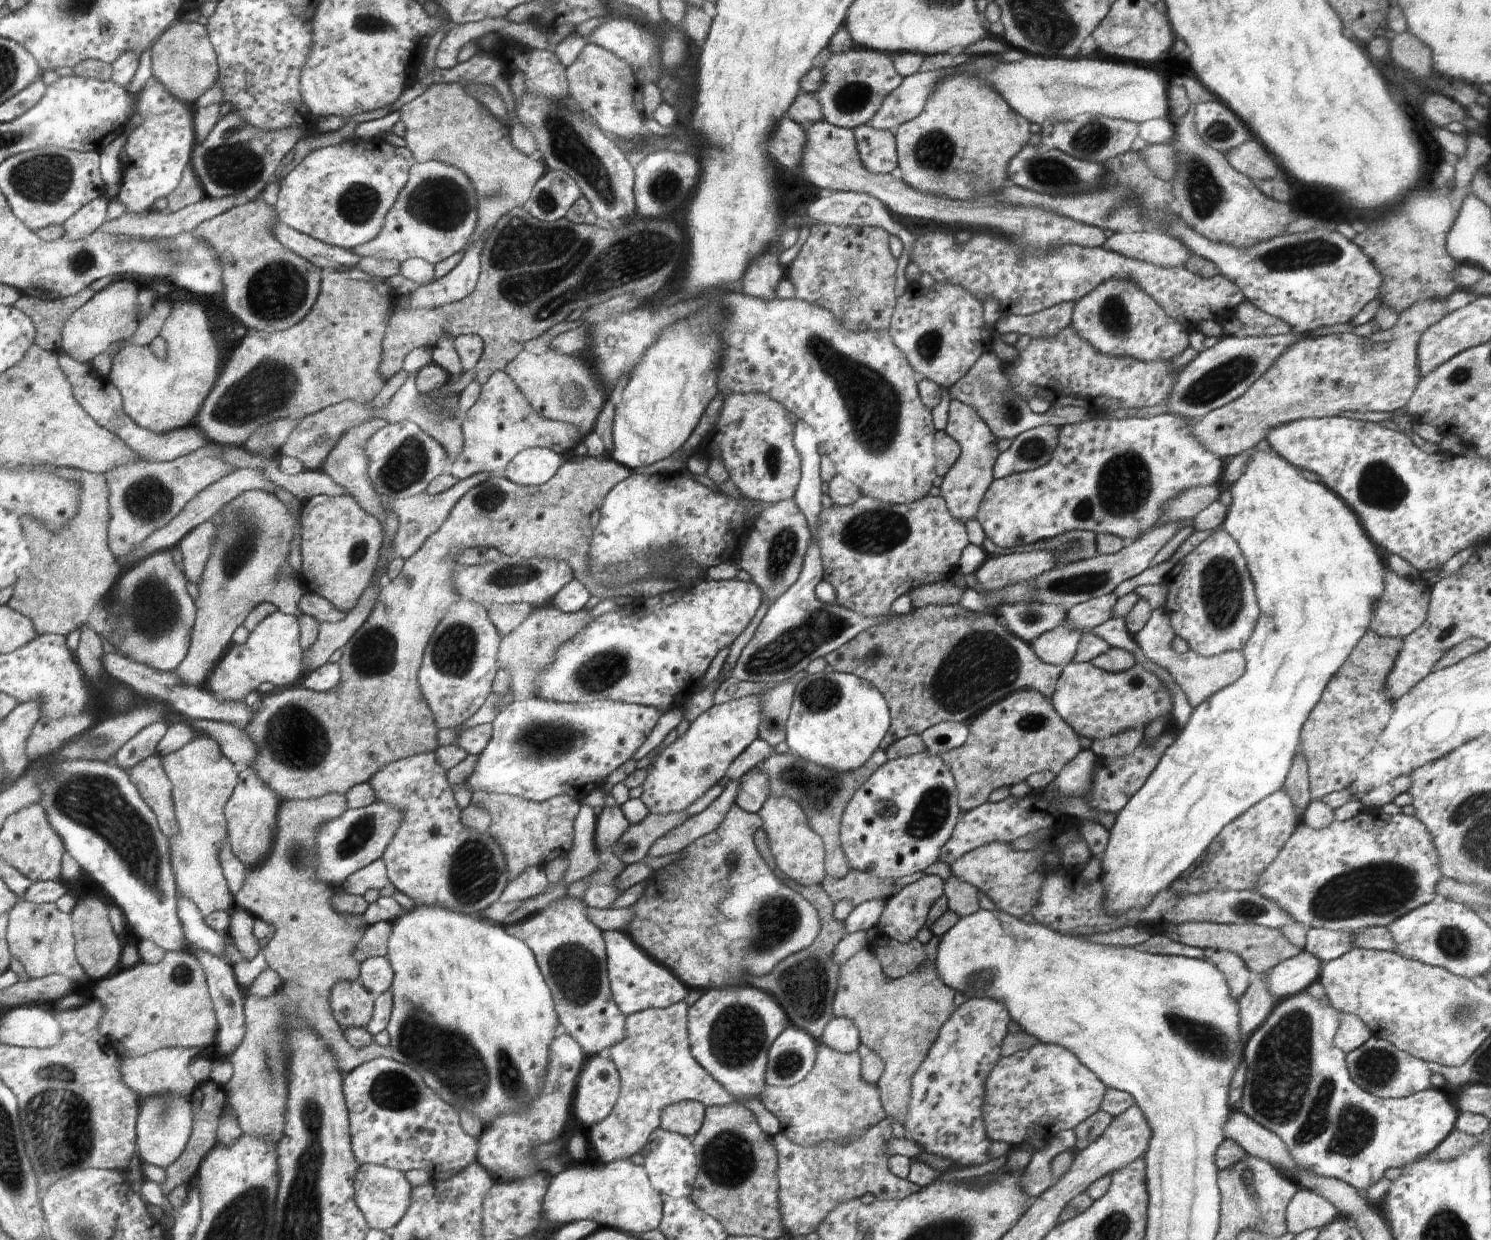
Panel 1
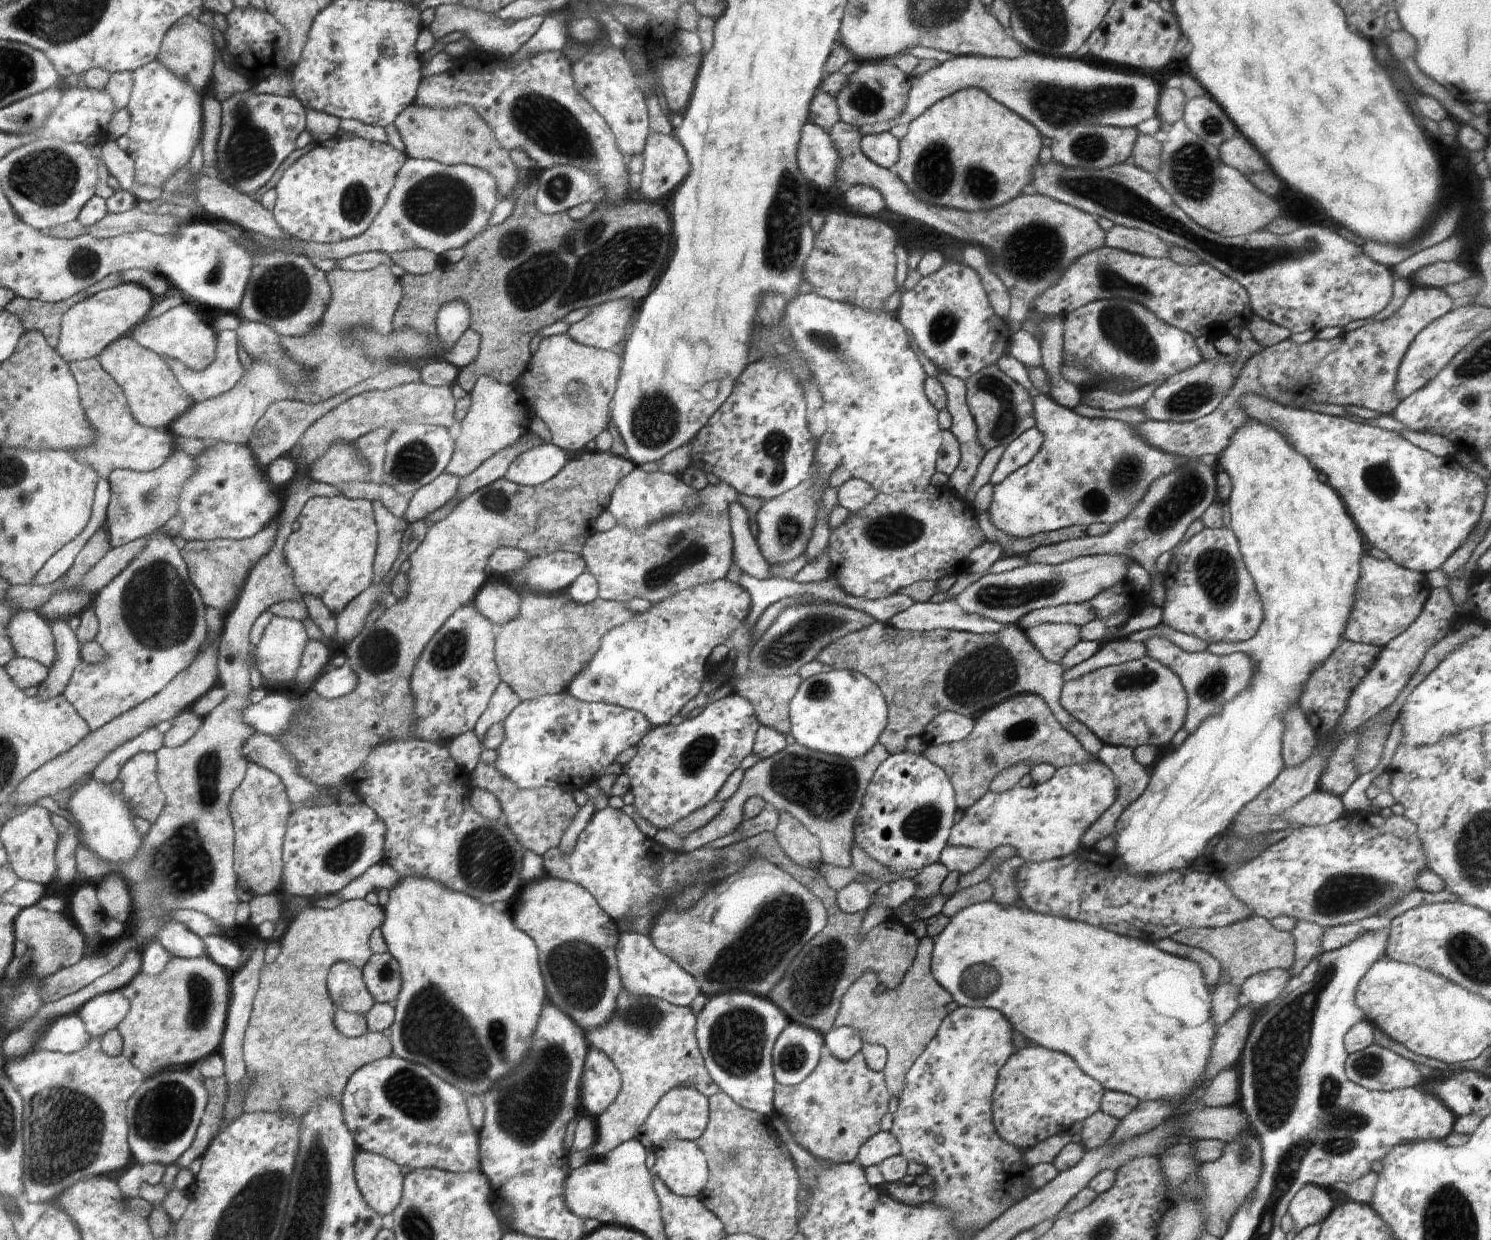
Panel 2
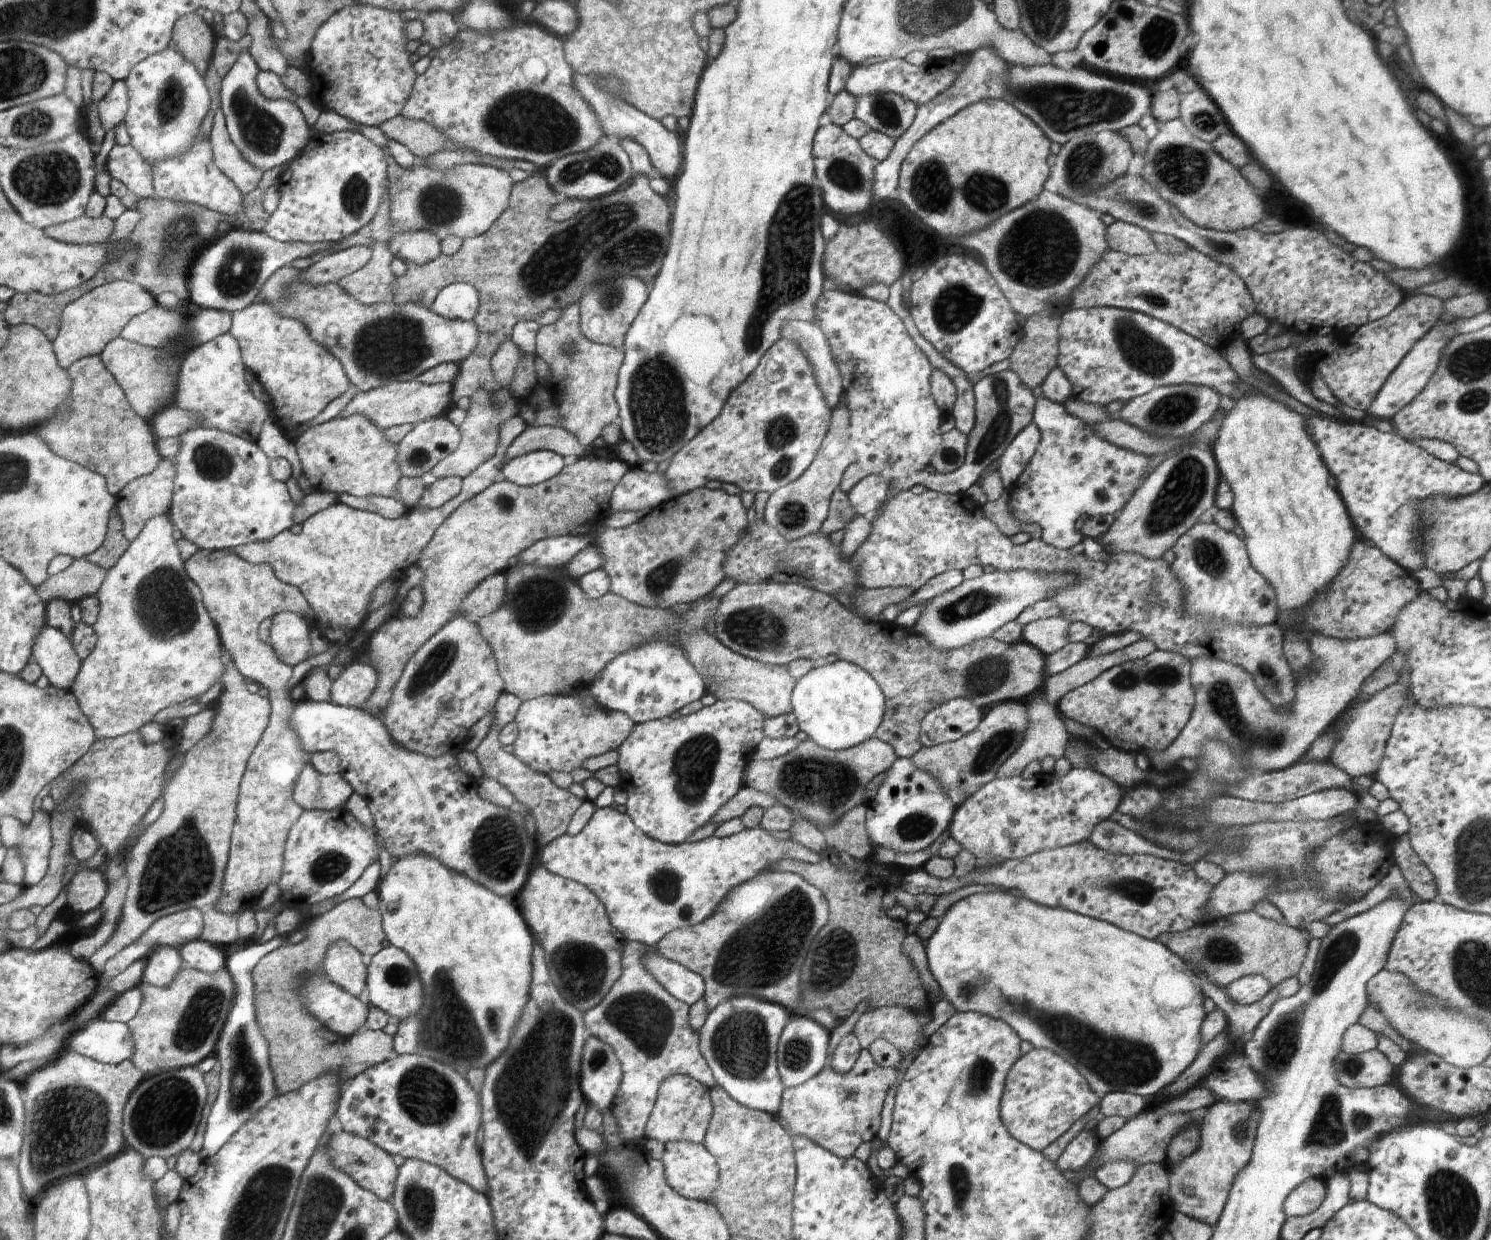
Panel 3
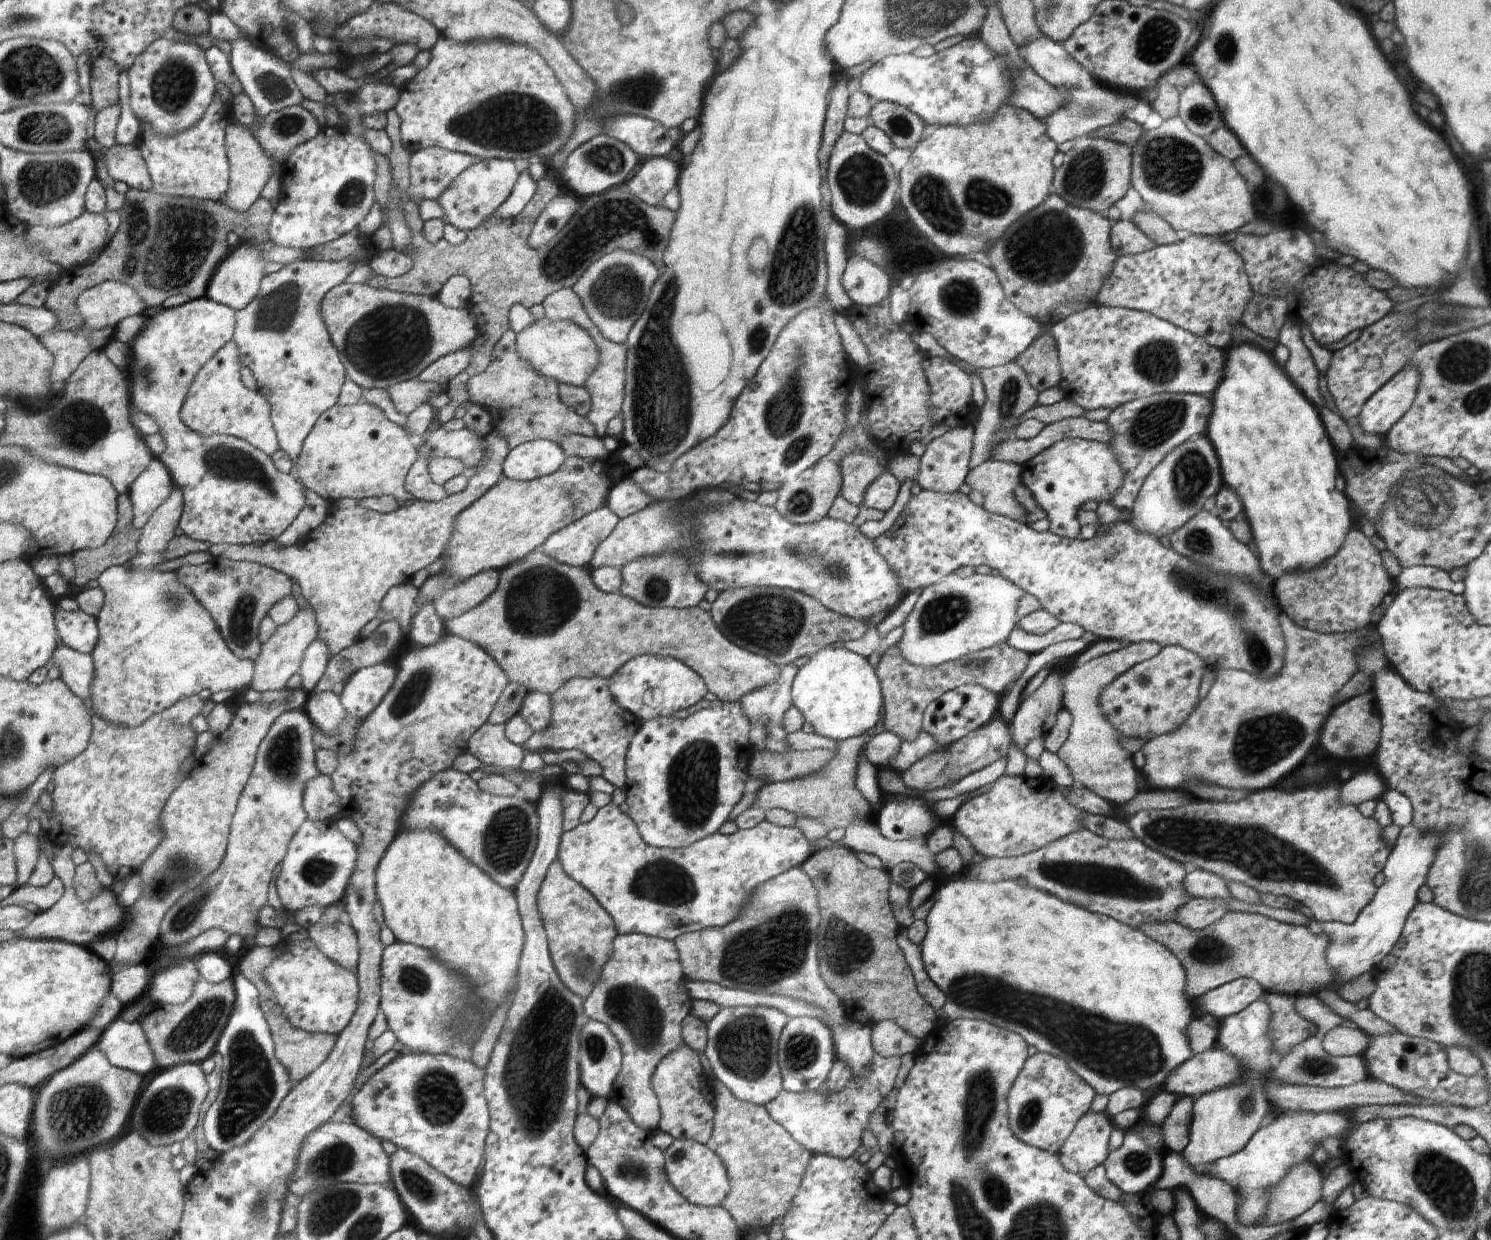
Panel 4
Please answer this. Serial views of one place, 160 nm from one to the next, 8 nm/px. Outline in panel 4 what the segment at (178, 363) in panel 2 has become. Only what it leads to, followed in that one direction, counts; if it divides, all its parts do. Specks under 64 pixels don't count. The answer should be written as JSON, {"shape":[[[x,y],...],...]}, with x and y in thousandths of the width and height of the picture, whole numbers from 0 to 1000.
{"shape":[[[154,274],[153,277],[149,280],[149,285],[144,286],[144,292],[141,292],[141,295],[138,295],[138,298],[135,298],[135,302],[133,300],[133,308],[130,308],[130,315],[127,315],[127,321],[125,321],[121,334],[125,344],[127,347],[133,348],[138,352],[156,351],[160,354],[164,354],[165,356],[170,358],[175,364],[178,364],[182,369],[187,362],[186,350],[183,340],[181,340],[182,328],[178,321],[174,319],[174,316],[169,316],[162,310],[161,302],[160,302],[161,300],[160,278],[156,274]]]}

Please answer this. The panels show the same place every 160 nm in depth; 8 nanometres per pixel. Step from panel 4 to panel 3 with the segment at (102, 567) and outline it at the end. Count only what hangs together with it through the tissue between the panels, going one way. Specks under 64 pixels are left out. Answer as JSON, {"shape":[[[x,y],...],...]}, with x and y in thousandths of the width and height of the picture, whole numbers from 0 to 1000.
{"shape":[[[80,409],[76,411],[73,425],[74,429],[70,440],[58,450],[72,459],[80,453],[80,450],[84,448],[88,438],[88,435],[84,431],[84,421],[81,417]]]}

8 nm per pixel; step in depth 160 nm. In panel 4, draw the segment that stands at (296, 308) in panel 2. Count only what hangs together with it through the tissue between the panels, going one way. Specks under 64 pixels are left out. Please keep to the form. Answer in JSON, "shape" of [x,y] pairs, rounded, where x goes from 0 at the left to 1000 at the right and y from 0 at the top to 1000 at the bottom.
{"shape":[[[231,227],[225,231],[219,237],[215,246],[215,253],[220,263],[223,278],[226,280],[231,294],[233,306],[243,313],[258,315],[270,307],[279,306],[291,291],[317,279],[322,269],[320,257],[315,248],[304,249],[298,247],[292,239],[268,236],[251,232],[247,229]]]}

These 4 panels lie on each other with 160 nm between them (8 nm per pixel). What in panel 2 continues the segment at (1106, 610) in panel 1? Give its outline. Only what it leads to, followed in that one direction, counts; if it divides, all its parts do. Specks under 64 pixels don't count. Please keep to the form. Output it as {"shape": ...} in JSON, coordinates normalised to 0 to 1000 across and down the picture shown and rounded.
{"shape":[[[727,485],[726,486],[716,486],[693,492],[687,495],[682,503],[687,509],[699,502],[716,502],[725,506],[735,498],[736,498],[736,493],[734,492],[731,486]]]}

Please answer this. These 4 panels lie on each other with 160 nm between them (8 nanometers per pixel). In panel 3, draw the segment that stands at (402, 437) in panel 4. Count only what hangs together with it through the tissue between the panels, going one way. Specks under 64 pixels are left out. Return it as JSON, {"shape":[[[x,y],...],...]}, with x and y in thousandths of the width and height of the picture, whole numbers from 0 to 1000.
{"shape":[[[236,335],[229,338],[227,335],[215,343],[211,343],[199,353],[197,357],[202,373],[203,382],[212,395],[225,397],[226,399],[229,398],[239,401],[255,399],[264,402],[265,398],[268,398],[267,388],[270,385],[270,379],[266,371],[266,360],[261,356],[256,345],[244,335]]]}

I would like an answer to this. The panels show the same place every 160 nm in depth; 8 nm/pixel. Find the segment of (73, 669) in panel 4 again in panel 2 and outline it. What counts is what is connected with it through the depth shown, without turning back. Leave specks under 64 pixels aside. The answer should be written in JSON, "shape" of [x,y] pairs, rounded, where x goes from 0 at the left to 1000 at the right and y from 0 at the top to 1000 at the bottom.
{"shape":[[[15,492],[7,501],[6,513],[11,527],[26,532],[33,540],[38,535],[38,518],[35,502],[23,492]]]}

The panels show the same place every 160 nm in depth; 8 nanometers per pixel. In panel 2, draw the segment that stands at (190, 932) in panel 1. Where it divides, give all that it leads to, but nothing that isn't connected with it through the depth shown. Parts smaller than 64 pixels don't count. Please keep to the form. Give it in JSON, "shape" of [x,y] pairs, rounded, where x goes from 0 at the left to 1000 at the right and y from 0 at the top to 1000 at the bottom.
{"shape":[[[149,752],[144,754],[137,754],[135,757],[140,767],[139,771],[143,773],[144,777],[146,777],[148,780],[152,779],[152,782],[154,782],[156,785],[163,780],[163,765],[158,761],[157,758],[151,756]]]}

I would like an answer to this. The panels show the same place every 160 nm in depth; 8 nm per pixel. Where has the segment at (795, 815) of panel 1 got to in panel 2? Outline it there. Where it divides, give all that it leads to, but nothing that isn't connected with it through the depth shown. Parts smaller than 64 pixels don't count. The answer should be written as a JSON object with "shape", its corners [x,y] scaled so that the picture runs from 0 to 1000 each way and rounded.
{"shape":[[[521,654],[520,671],[524,685],[535,698],[547,702],[551,697],[551,678],[529,654]]]}

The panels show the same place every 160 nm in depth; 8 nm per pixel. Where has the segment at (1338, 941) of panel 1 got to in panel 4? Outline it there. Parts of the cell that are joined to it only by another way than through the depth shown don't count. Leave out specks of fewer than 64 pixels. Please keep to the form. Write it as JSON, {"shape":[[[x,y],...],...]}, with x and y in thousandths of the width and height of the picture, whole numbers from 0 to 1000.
{"shape":[[[824,735],[814,745],[807,749],[799,749],[789,743],[771,744],[766,746],[764,749],[770,756],[780,761],[793,777],[796,787],[795,801],[799,807],[821,793],[833,788],[842,790],[849,801],[861,801],[868,805],[881,802],[884,798],[892,797],[895,794],[895,781],[889,774],[891,757],[888,752],[882,755],[877,747],[857,744],[845,736]]]}

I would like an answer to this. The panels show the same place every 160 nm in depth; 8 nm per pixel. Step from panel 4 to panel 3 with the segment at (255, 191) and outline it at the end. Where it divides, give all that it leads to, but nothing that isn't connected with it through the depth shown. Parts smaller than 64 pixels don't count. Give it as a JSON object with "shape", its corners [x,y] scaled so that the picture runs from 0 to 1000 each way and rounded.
{"shape":[[[149,88],[144,91],[140,113],[143,119],[144,129],[146,135],[156,144],[164,158],[170,154],[172,151],[176,139],[172,137],[157,118],[154,110]]]}

